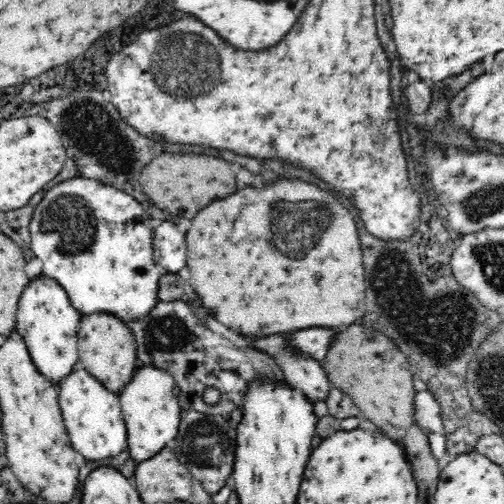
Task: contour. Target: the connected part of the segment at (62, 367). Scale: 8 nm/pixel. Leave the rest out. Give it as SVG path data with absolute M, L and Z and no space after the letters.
M43 276L24 288L17 310L16 331L23 336L29 355L39 370L58 388L78 367L78 330L82 314L72 306L68 293L55 280Z

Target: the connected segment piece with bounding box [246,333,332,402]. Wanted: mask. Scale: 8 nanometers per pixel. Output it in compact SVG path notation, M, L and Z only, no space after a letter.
M288 333L272 334L262 338L246 338L255 346L260 346L276 360L284 373L285 382L312 402L325 402L330 396L332 382L328 380L320 361L302 357L285 348Z

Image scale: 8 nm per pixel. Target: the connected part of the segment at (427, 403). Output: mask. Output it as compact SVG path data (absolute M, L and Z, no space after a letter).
M428 390L416 391L413 398L415 425L423 432L443 433L443 420L440 415L440 406Z

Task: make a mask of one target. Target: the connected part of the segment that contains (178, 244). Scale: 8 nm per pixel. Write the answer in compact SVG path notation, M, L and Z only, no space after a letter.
M162 222L154 230L153 255L162 274L176 274L186 266L186 240L172 222Z

